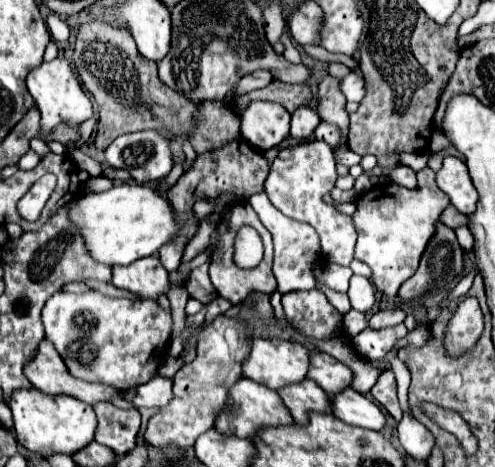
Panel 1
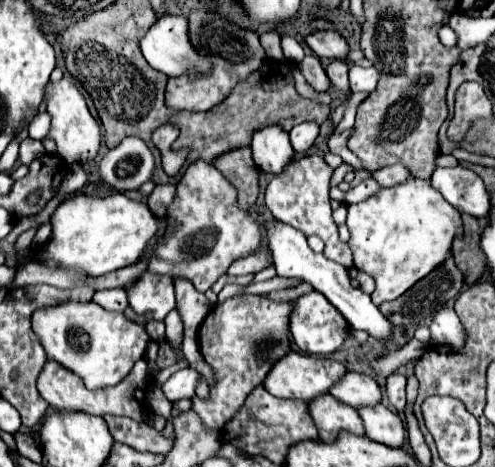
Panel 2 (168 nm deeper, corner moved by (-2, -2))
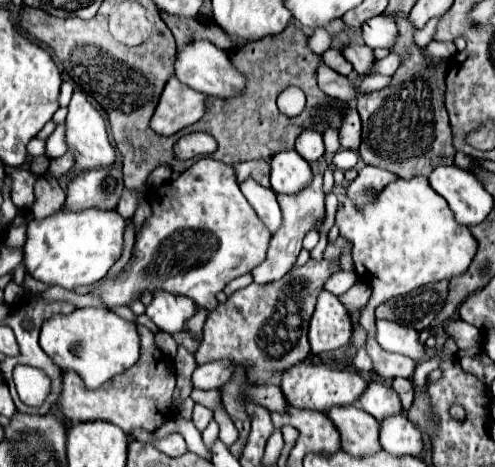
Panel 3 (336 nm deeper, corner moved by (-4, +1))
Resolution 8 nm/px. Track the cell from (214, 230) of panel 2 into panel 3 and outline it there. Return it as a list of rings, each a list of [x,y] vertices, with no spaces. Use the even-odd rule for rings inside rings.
[[[212,157],[202,159],[176,181],[148,191],[152,217],[138,233],[130,263],[116,279],[94,291],[106,307],[128,305],[142,291],[164,289],[186,295],[200,307],[214,309],[218,305],[216,293],[228,281],[250,273],[266,259],[270,233],[242,195],[234,169]]]

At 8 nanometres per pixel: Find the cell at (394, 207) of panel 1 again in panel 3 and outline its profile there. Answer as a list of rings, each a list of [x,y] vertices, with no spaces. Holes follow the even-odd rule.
[[[426,177],[396,179],[388,183],[388,187],[384,187],[372,203],[368,203],[368,207],[356,207],[352,199],[346,199],[342,209],[336,213],[336,223],[340,227],[340,235],[354,243],[352,257],[358,279],[372,287],[362,327],[370,333],[368,355],[374,361],[374,371],[382,377],[412,377],[416,361],[400,354],[386,353],[376,343],[372,309],[396,295],[418,289],[420,285],[452,279],[464,273],[478,243],[466,225],[456,223],[452,209],[444,203],[442,195],[432,191]]]

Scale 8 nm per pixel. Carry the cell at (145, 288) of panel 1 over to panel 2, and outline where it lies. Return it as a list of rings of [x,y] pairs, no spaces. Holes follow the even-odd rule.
[[[144,272],[140,280],[126,288],[130,306],[136,314],[152,314],[152,320],[164,320],[170,310],[176,308],[174,282],[160,274]]]

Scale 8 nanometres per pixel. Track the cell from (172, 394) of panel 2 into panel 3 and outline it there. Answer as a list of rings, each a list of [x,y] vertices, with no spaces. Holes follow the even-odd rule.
[[[212,361],[198,365],[192,373],[192,387],[194,389],[218,389],[224,385],[234,371],[236,363],[230,361]]]

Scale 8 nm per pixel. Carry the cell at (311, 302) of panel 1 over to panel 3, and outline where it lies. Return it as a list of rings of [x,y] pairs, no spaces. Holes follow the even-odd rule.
[[[322,289],[308,327],[308,341],[314,355],[346,347],[352,339],[352,319],[336,295]]]

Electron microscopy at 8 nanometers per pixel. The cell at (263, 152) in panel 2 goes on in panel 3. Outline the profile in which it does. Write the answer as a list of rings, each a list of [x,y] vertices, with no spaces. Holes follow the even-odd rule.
[[[278,151],[270,157],[270,183],[276,193],[298,193],[312,181],[312,169],[298,151]]]

